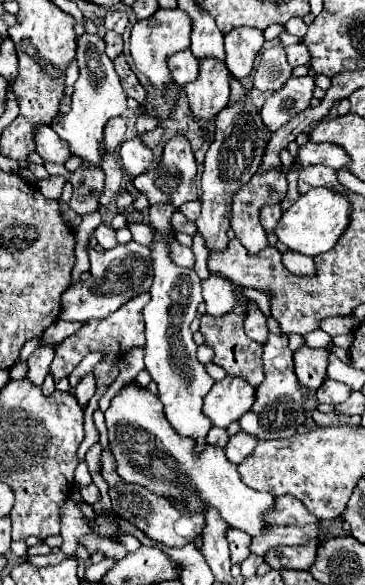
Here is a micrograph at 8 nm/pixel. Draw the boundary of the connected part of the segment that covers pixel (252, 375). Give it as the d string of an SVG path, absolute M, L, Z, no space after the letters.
M232 308L224 316L210 316L204 314L200 320L200 332L206 338L206 344L214 348L214 364L222 366L230 376L242 376L250 380L252 386L258 386L264 380L262 374L262 344L250 340L244 332L244 318L246 312L242 308Z

